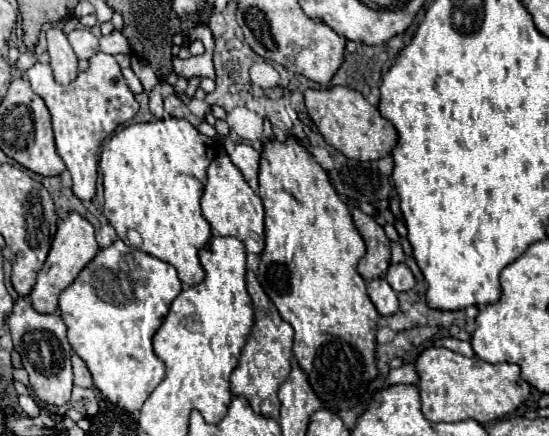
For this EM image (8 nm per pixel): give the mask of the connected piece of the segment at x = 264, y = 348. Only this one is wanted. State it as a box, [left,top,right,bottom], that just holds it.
[230,271,294,413]

